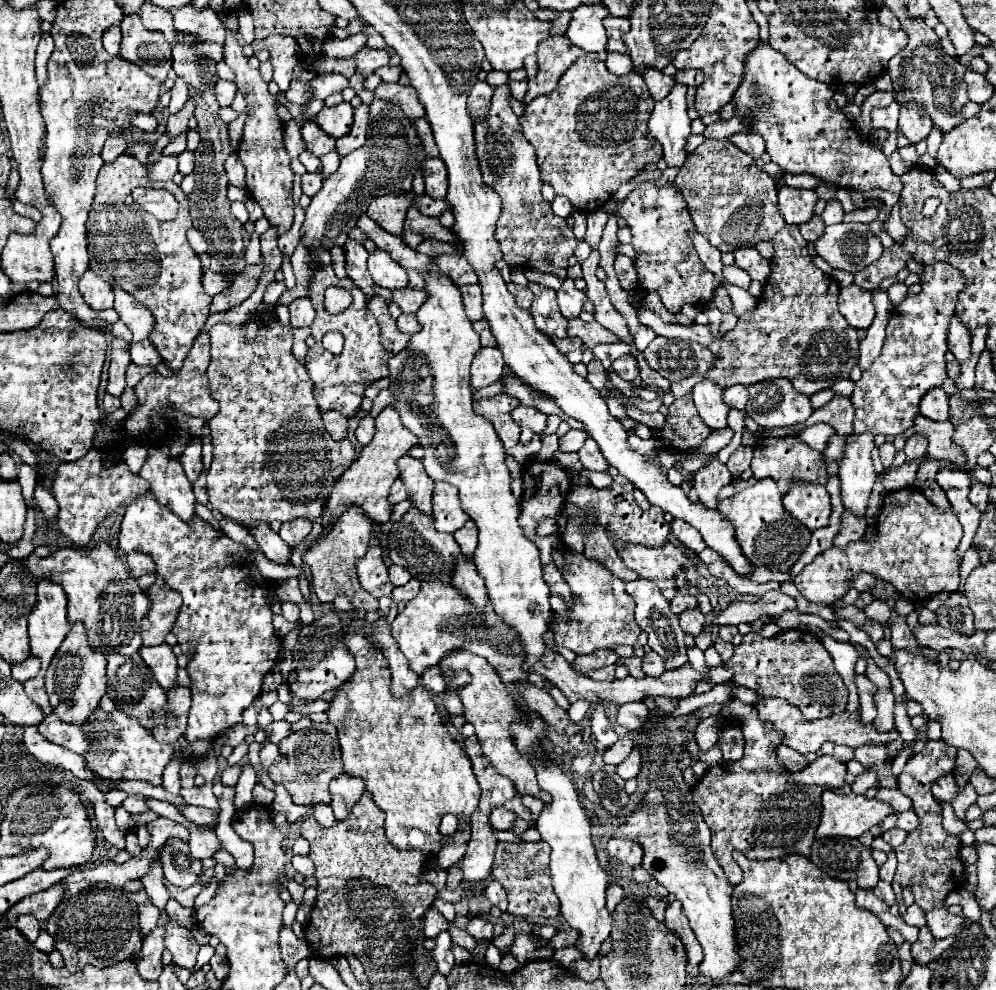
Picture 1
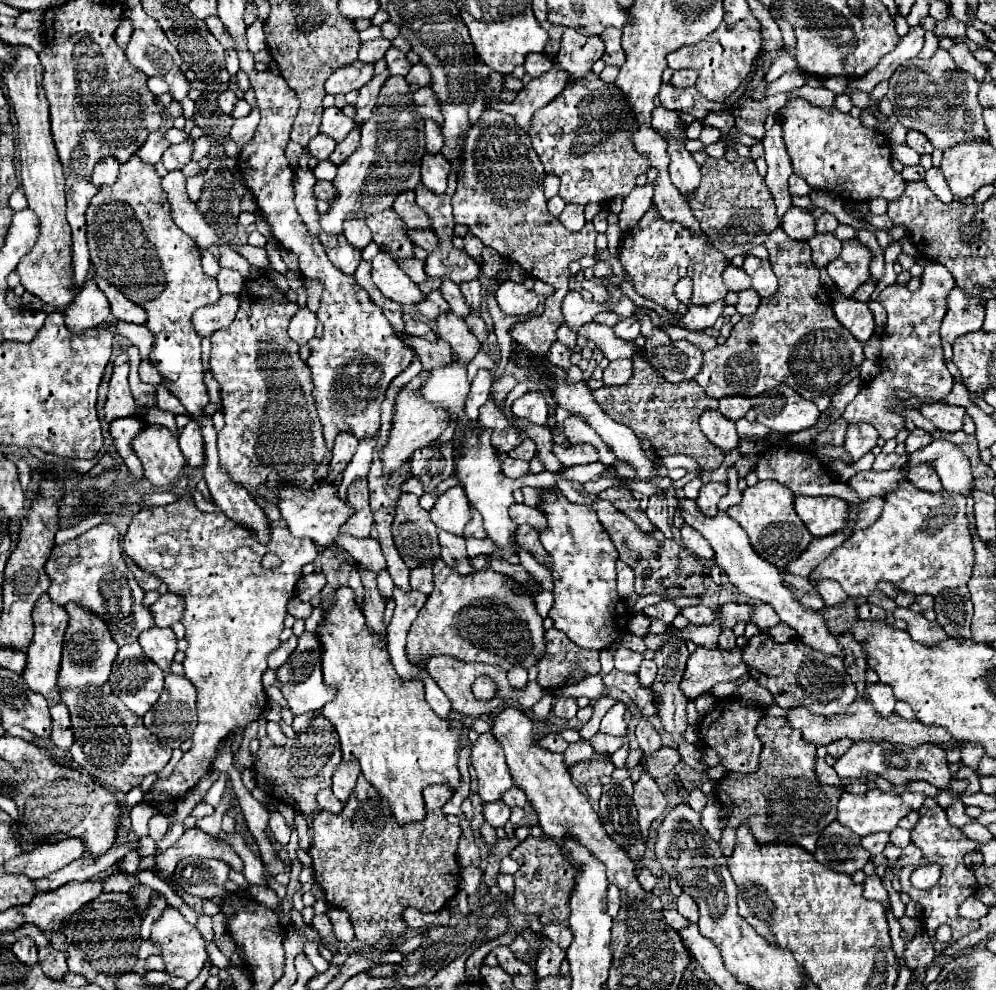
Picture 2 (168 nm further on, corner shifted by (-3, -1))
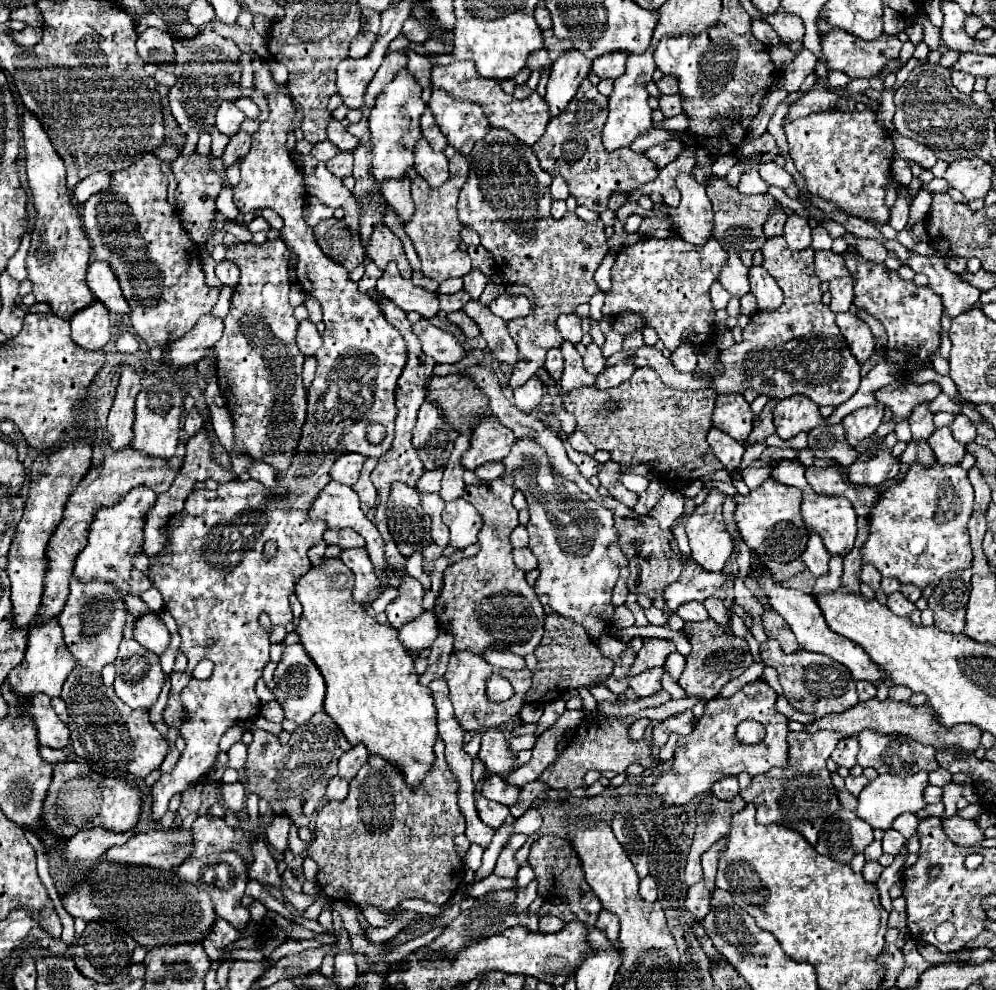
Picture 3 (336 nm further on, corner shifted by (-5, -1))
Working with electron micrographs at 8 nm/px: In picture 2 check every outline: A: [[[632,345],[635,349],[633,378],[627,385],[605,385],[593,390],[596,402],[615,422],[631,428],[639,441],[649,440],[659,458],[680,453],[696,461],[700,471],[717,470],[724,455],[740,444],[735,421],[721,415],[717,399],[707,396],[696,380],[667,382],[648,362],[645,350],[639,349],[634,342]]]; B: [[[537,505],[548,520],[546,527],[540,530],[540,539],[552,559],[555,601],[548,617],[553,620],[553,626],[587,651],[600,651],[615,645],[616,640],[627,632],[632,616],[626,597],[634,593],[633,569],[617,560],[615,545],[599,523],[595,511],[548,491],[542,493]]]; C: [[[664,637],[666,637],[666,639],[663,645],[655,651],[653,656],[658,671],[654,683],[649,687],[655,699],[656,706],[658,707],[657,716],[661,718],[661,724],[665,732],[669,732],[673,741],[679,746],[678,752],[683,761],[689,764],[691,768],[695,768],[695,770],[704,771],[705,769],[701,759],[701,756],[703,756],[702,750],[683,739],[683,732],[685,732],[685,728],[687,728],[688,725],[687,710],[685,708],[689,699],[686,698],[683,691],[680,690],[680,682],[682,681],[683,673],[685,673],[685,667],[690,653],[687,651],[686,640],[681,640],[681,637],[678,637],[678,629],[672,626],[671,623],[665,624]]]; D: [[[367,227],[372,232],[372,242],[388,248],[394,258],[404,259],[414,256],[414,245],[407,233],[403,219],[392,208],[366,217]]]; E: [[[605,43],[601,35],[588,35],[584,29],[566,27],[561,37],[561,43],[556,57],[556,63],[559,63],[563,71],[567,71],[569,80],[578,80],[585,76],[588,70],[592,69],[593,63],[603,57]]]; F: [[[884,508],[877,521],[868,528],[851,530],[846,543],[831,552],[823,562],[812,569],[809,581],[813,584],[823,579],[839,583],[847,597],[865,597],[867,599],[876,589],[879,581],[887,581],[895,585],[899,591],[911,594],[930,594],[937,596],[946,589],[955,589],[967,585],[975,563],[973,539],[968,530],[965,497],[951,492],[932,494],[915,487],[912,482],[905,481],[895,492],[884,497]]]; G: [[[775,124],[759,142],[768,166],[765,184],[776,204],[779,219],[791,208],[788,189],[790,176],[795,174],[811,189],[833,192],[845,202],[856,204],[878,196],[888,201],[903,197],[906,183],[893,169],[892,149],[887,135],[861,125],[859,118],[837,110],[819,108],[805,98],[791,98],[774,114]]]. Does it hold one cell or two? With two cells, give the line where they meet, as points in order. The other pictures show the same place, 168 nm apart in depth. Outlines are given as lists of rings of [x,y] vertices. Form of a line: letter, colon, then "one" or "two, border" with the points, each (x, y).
A: two, border (717, 409), (707, 408), (698, 417), (698, 423), (702, 433), (724, 454)
B: two, border (617, 560), (615, 562), (615, 588), (625, 599)
C: one
D: one
E: one
F: one
G: two, border (776, 120), (781, 130), (783, 148), (788, 155), (791, 169), (794, 173)

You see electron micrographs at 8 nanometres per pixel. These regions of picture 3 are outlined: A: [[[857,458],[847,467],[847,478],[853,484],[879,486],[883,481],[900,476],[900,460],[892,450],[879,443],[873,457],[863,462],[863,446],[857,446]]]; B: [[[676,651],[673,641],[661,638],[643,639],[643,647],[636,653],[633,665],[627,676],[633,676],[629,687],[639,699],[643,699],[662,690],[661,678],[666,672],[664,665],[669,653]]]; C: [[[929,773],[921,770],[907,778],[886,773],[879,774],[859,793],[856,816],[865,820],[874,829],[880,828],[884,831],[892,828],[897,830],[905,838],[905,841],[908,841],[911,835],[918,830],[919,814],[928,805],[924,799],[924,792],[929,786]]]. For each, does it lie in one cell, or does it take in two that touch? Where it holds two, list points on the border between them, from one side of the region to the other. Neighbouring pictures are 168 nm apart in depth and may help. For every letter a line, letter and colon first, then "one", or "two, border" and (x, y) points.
A: one
B: two, border (663, 667), (653, 666), (633, 676)
C: two, border (918, 815), (911, 812), (901, 813), (892, 822), (891, 827)

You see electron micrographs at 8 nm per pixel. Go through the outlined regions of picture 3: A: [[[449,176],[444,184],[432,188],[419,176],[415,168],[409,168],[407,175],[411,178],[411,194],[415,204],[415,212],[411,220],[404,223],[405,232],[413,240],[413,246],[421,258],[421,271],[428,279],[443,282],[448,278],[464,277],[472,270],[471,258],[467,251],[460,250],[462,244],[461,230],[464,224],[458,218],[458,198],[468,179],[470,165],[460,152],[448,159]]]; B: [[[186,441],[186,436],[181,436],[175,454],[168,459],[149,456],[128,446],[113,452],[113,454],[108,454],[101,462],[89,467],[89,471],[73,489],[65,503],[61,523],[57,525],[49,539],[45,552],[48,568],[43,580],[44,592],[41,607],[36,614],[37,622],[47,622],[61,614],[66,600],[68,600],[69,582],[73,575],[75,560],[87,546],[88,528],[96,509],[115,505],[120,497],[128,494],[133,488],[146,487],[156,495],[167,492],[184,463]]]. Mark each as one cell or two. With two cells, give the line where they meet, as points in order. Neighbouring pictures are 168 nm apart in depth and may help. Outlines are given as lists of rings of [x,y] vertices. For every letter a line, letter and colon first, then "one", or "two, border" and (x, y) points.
A: one
B: one

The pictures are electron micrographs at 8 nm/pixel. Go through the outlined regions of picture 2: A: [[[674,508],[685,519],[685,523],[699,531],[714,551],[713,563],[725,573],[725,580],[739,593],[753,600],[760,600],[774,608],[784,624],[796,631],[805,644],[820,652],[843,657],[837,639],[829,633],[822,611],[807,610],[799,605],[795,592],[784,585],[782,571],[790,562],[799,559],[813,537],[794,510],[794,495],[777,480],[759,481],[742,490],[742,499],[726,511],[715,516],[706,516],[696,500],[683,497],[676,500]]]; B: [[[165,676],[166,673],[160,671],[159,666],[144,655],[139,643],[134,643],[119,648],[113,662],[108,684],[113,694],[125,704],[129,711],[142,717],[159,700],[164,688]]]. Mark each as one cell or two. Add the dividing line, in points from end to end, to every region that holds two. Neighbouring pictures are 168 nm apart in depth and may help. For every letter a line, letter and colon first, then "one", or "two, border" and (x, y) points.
A: two, border (726, 511), (746, 533), (752, 549), (760, 557), (772, 563), (781, 571)
B: one

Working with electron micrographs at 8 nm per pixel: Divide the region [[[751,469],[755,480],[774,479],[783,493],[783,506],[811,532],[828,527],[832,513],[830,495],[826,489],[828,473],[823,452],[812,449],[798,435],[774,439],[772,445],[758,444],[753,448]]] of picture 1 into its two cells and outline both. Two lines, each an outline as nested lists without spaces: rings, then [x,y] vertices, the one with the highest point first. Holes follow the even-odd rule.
[[[798,435],[774,439],[772,445],[758,444],[753,448],[751,469],[756,481],[767,478],[774,479],[777,487],[780,488],[780,492],[783,494],[788,494],[791,483],[808,482],[812,484],[826,485],[829,478],[825,459],[823,459],[823,452],[815,451],[809,447]]]
[[[795,482],[791,483],[788,494],[783,494],[783,506],[788,513],[803,523],[811,532],[823,527],[828,527],[828,521],[832,513],[832,505],[830,503],[830,495],[825,485]]]

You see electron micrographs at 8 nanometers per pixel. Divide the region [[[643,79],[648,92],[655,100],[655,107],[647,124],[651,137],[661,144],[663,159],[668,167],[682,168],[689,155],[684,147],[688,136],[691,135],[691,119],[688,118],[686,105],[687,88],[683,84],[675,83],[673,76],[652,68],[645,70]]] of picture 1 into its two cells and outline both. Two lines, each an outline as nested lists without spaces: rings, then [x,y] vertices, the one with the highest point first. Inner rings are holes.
[[[652,68],[645,70],[643,79],[655,102],[665,99],[669,91],[672,90],[673,84],[675,84],[673,76],[670,77],[662,73],[662,71]]]
[[[673,84],[668,96],[655,102],[654,110],[648,119],[651,137],[661,144],[663,159],[668,167],[682,168],[689,155],[684,149],[686,140],[691,135],[686,91],[683,84]]]

